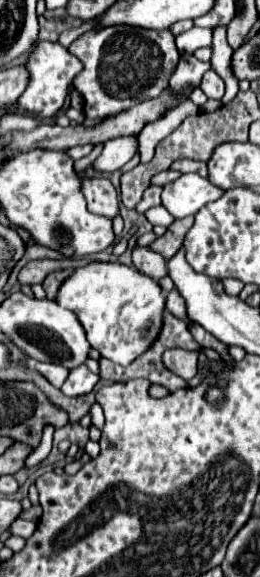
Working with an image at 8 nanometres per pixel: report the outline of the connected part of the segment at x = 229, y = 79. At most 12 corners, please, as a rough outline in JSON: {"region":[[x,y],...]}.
{"region":[[225,26],[213,30],[212,70],[226,82],[230,102],[240,82],[232,74],[234,50],[227,42]]}

